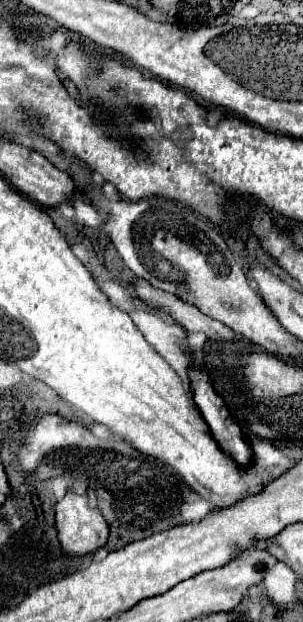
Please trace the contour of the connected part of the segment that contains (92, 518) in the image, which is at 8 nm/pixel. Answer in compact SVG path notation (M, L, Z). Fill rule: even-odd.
M68 490L56 504L56 526L58 540L66 556L80 558L98 548L108 540L108 524L102 510L88 504L86 494Z

